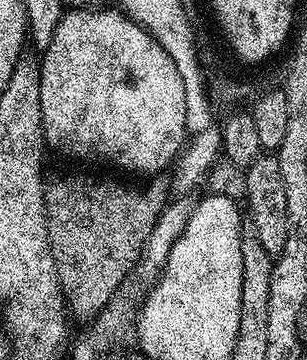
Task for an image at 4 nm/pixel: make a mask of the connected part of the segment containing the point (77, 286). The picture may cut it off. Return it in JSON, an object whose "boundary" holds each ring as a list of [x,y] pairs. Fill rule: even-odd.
{"boundary":[[[157,177],[140,191],[137,187],[124,187],[121,183],[96,183],[93,179],[61,179],[58,183],[50,182],[45,193],[45,216],[47,217],[47,229],[49,230],[49,240],[51,241],[51,253],[55,257],[57,266],[57,276],[61,278],[61,290],[67,300],[67,307],[79,318],[91,321],[101,310],[103,310],[114,295],[116,295],[121,283],[133,274],[133,268],[141,261],[141,251],[145,248],[145,242],[151,237],[151,231],[155,229],[157,218],[161,216],[171,199],[171,187],[168,182],[164,183],[164,178]]]}

